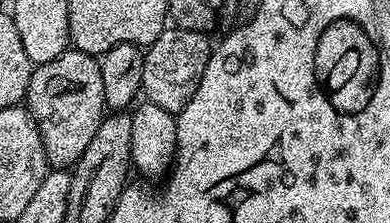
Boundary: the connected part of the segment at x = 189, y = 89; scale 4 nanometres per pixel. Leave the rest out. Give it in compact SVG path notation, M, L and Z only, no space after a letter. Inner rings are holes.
M168 28L152 46L146 47L143 56L141 80L142 97L148 102L157 104L157 108L165 108L169 113L178 115L180 110L189 104L193 92L197 92L197 84L201 84L201 76L205 72L205 64L209 64L213 46L208 35L197 32L185 32Z

